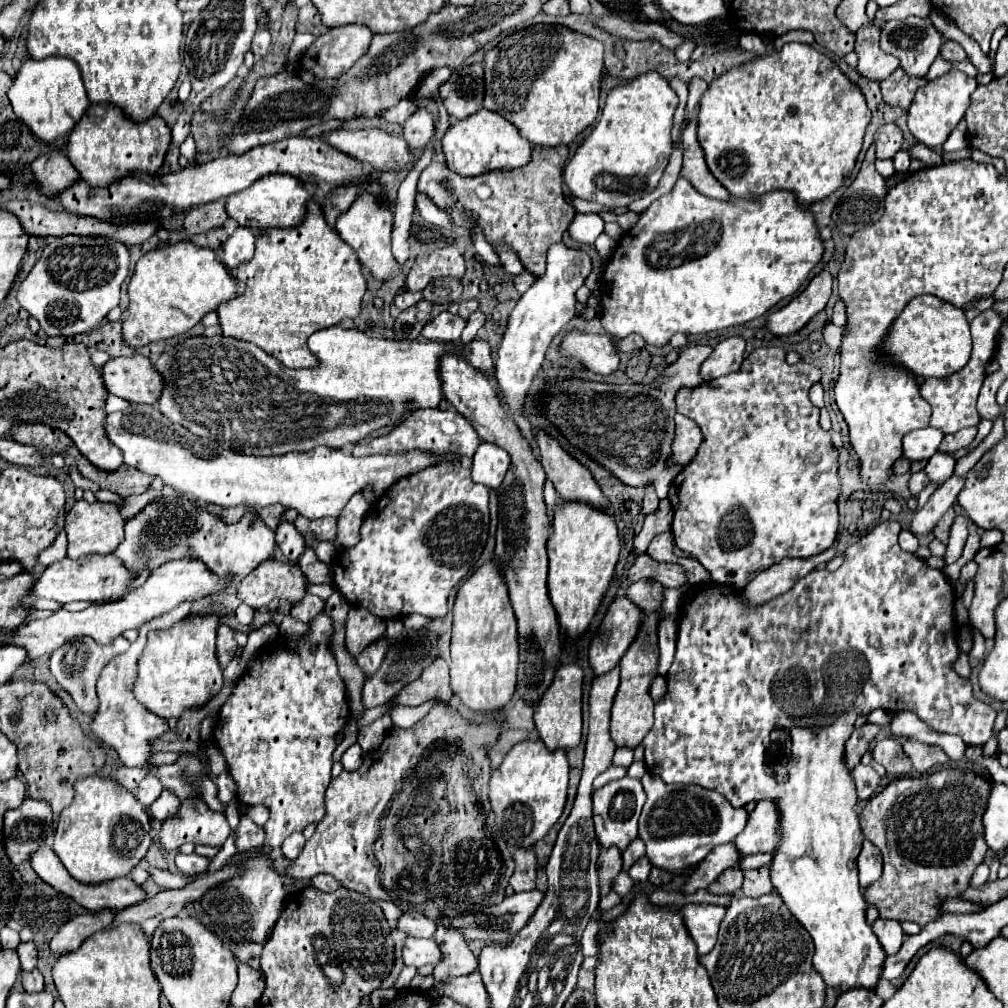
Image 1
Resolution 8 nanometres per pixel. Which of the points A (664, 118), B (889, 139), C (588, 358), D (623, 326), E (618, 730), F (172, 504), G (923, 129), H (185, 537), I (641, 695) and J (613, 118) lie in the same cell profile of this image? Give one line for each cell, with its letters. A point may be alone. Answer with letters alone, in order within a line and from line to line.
A J
B
C
D
E I
F H
G

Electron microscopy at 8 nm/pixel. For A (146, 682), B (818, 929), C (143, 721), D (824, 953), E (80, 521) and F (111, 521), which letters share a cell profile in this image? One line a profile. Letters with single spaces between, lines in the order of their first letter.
A
B D
C
E F

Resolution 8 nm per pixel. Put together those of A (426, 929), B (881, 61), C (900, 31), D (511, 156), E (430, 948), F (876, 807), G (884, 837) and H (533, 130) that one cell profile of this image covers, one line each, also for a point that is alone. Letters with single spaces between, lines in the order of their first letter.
A
B
C
D
E
F G
H

